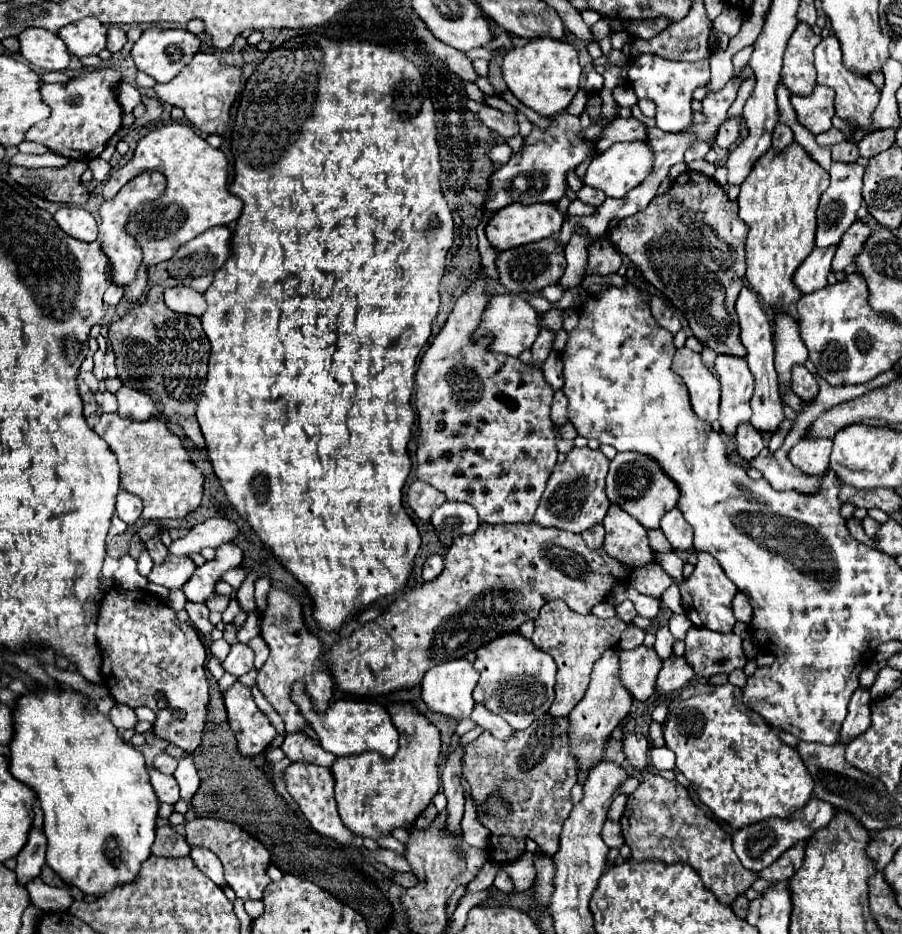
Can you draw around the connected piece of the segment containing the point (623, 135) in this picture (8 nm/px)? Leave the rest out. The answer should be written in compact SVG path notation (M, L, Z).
M635 117L629 119L615 119L611 127L603 131L603 135L597 141L599 151L607 151L611 145L619 141L637 141L637 139L647 139L647 125Z

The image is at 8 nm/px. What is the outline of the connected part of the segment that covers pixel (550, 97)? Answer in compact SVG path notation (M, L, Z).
M539 37L531 39L523 47L515 47L507 53L503 61L503 79L507 81L509 91L527 107L537 111L543 117L553 117L567 109L573 95L579 89L581 65L577 49L571 43Z

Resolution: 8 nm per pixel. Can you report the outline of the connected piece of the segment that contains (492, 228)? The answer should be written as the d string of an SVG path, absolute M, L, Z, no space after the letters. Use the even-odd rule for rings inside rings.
M511 203L493 213L493 217L485 229L485 235L495 249L505 251L505 249L513 249L519 245L547 239L547 237L557 237L561 231L561 223L563 223L563 215L559 215L555 205L551 205L551 203L539 203L539 205Z

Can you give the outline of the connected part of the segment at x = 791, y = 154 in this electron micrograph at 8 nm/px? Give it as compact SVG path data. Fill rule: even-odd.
M793 143L787 151L769 149L753 167L749 177L741 185L739 193L739 217L747 223L749 235L745 241L747 253L747 279L751 289L761 297L765 305L773 309L777 305L783 313L789 313L797 321L797 301L801 291L793 283L793 273L807 259L815 247L817 231L817 203L819 195L827 189L829 175L815 163L809 153Z

